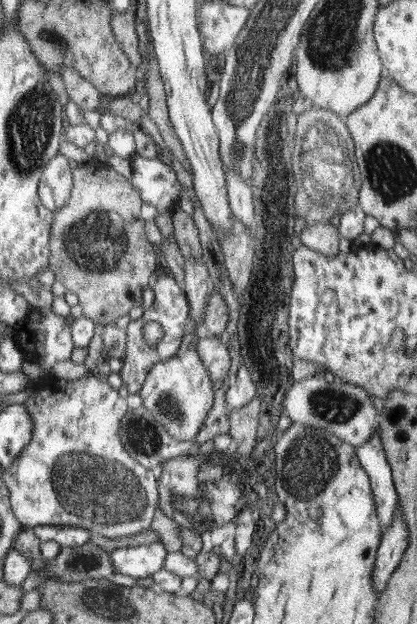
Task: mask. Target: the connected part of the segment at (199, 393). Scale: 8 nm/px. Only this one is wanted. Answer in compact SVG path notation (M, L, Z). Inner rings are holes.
M185 344L176 356L152 367L139 391L144 408L156 422L166 428L172 438L187 445L192 444L192 439L202 429L214 403L213 381L203 366L196 347Z

